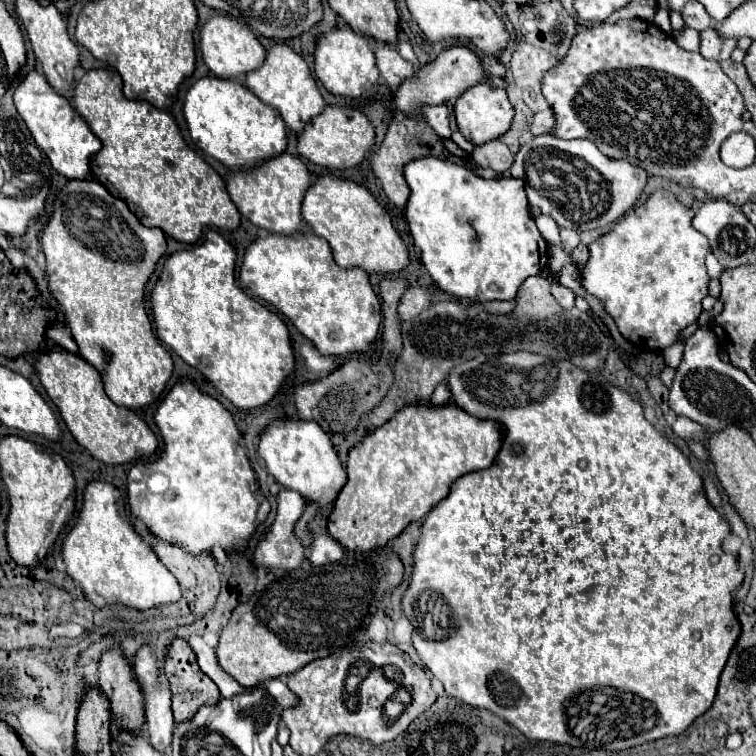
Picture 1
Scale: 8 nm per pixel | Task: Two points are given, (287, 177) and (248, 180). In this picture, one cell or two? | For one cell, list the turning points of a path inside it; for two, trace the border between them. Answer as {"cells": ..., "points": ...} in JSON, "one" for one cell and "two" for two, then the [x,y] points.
{"cells":"one","points":[[272,168]]}

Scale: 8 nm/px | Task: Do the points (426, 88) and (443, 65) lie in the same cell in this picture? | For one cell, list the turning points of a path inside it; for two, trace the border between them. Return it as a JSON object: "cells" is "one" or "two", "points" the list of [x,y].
{"cells":"one","points":[[433,78]]}

